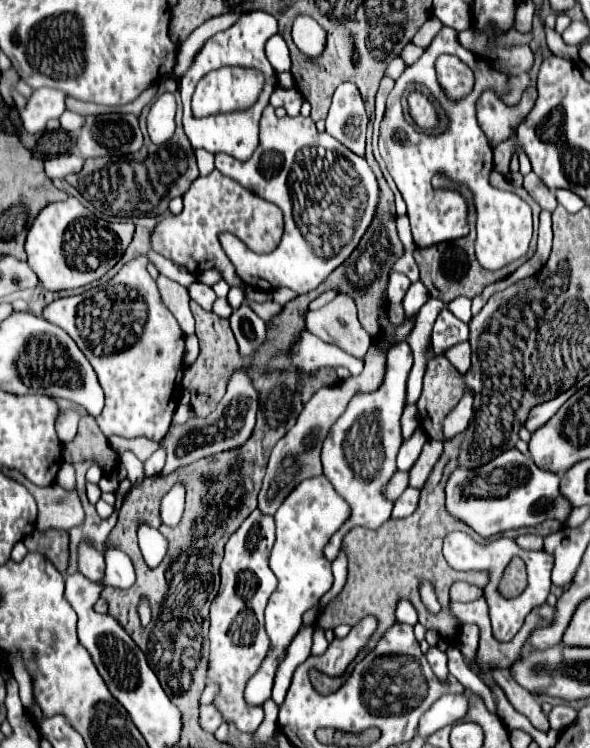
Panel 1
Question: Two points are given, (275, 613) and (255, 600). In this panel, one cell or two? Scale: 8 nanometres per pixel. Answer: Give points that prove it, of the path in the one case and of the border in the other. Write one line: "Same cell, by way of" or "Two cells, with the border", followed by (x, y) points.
Two cells, with the border (268, 652), (270, 641), (268, 633), (265, 631), (264, 612), (273, 591), (277, 588), (277, 578), (269, 567), (269, 563)

